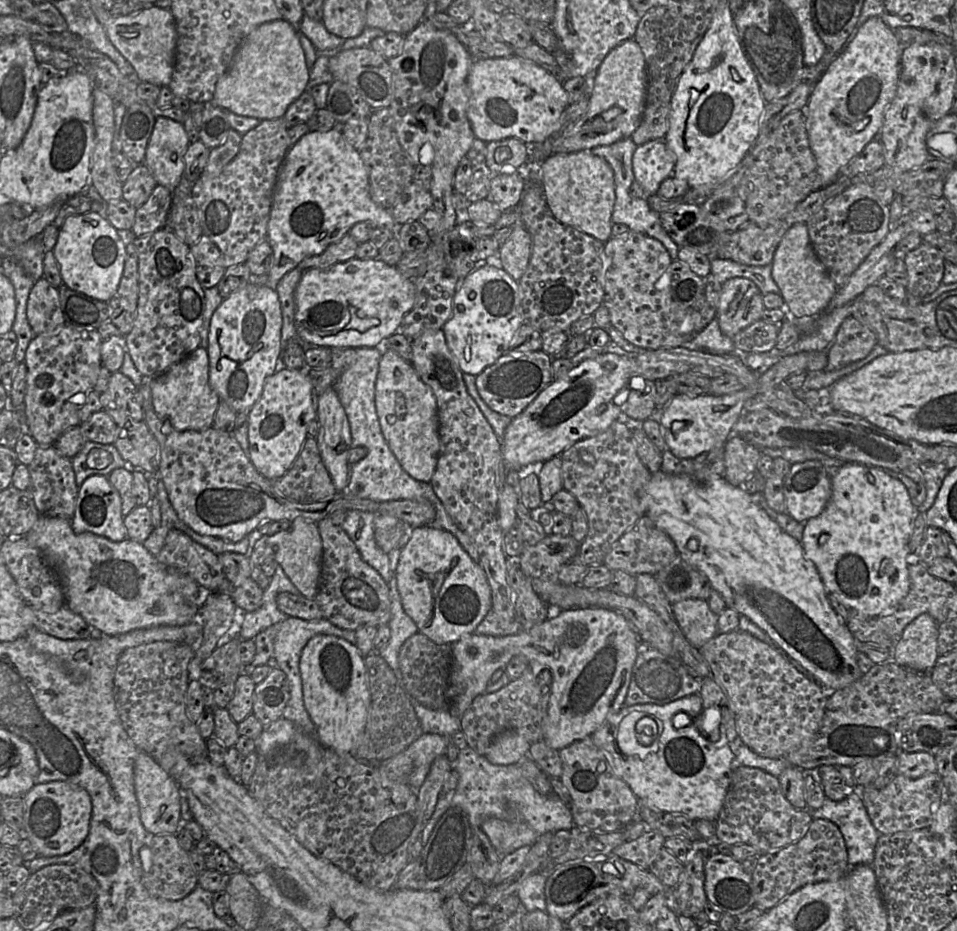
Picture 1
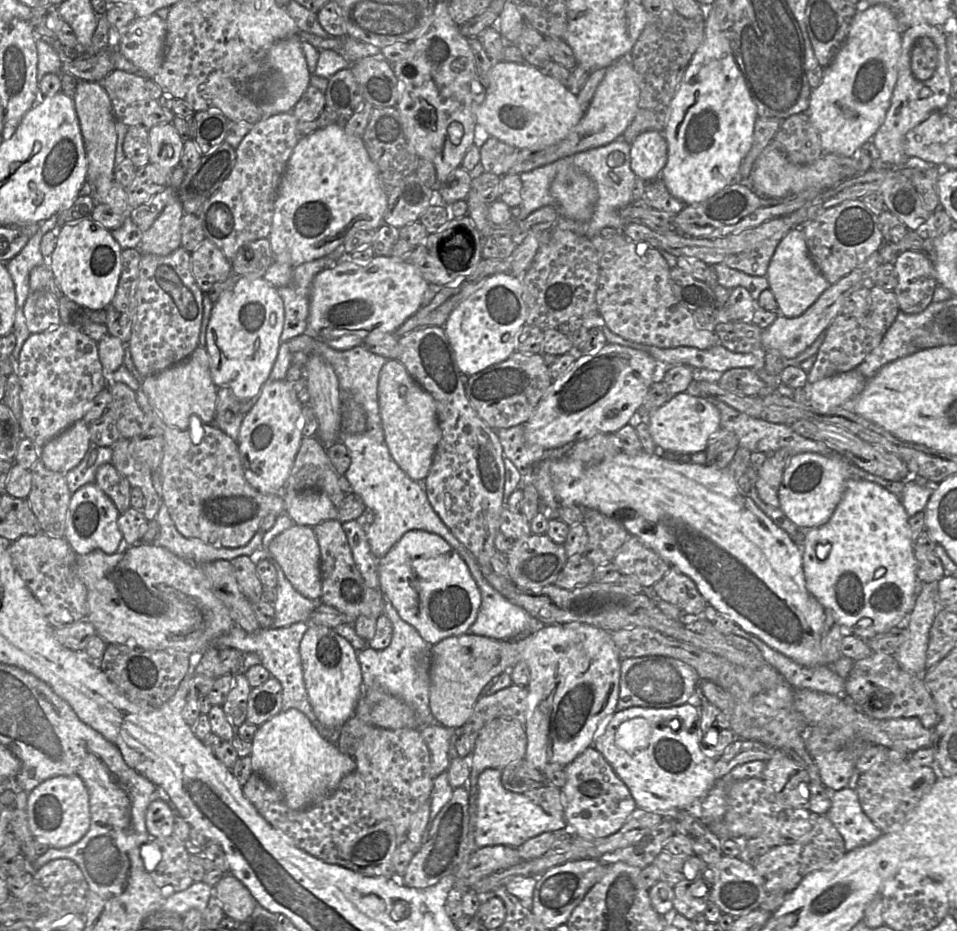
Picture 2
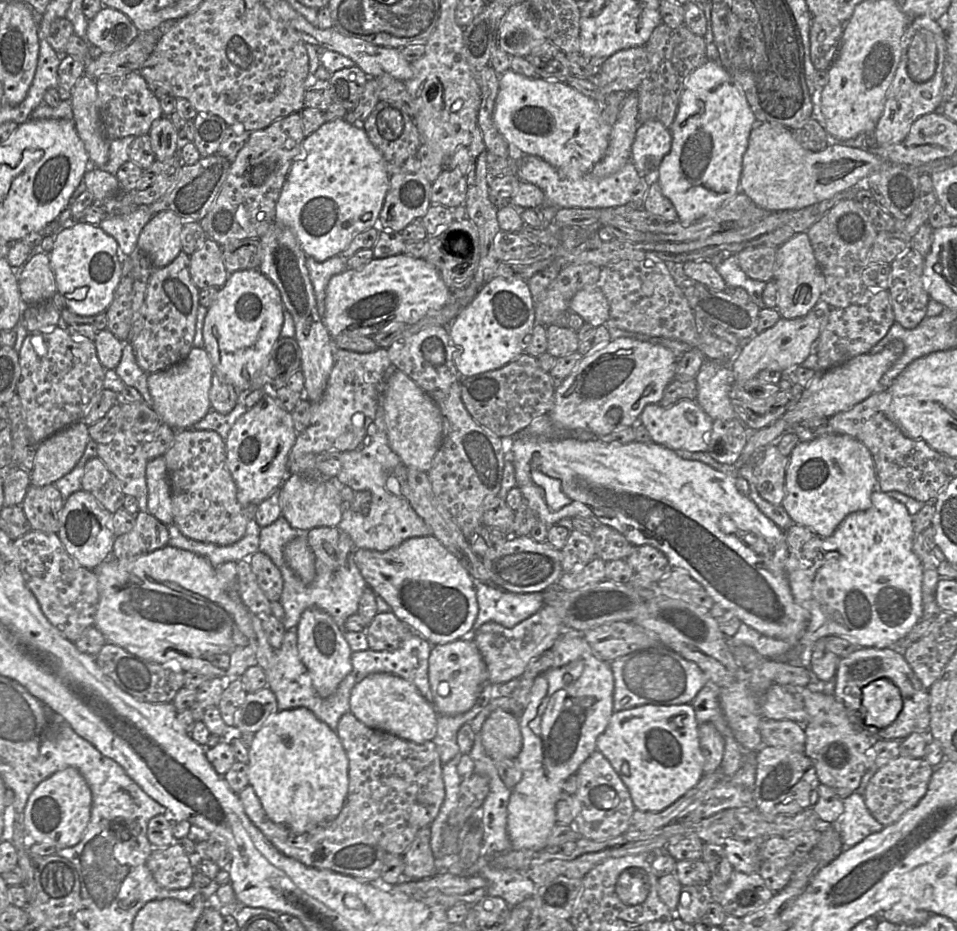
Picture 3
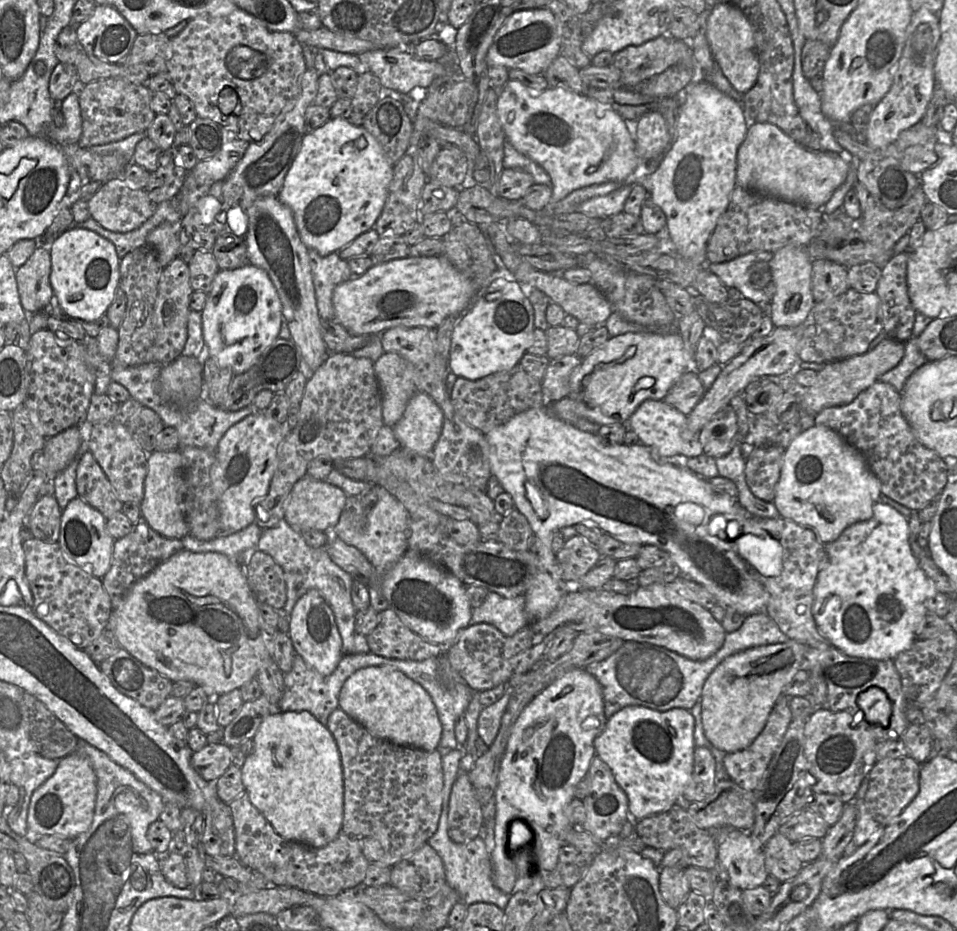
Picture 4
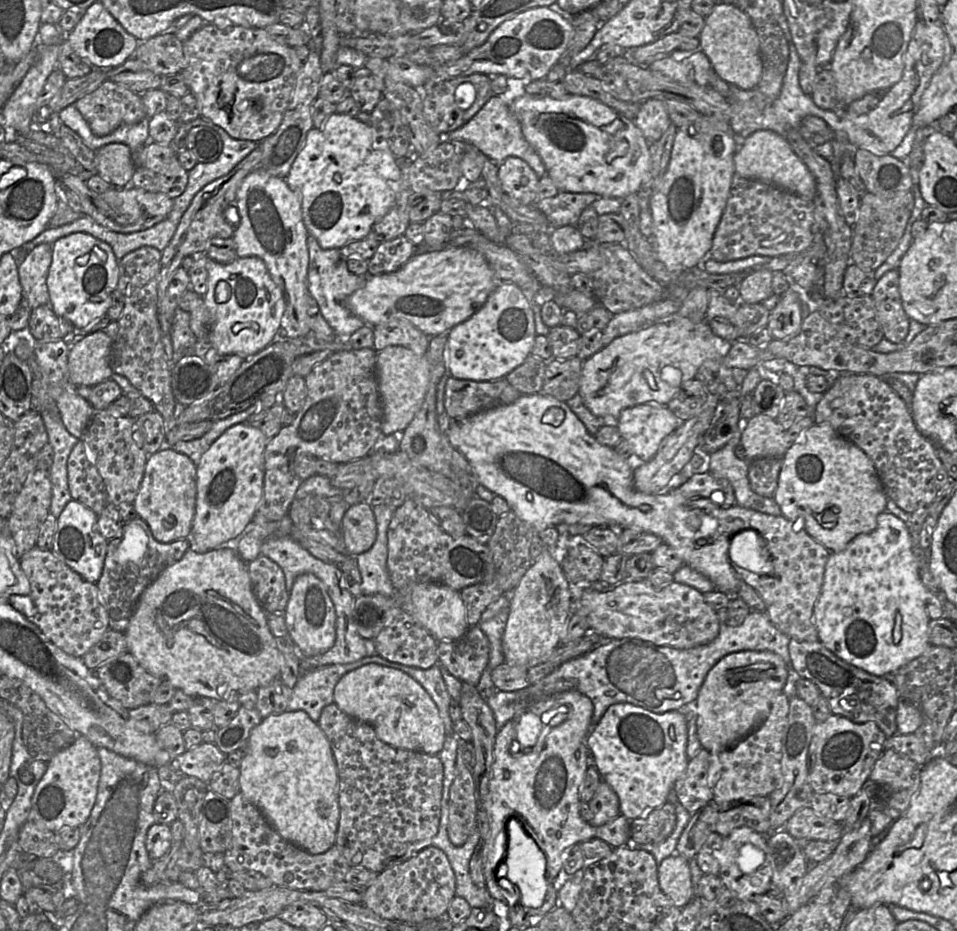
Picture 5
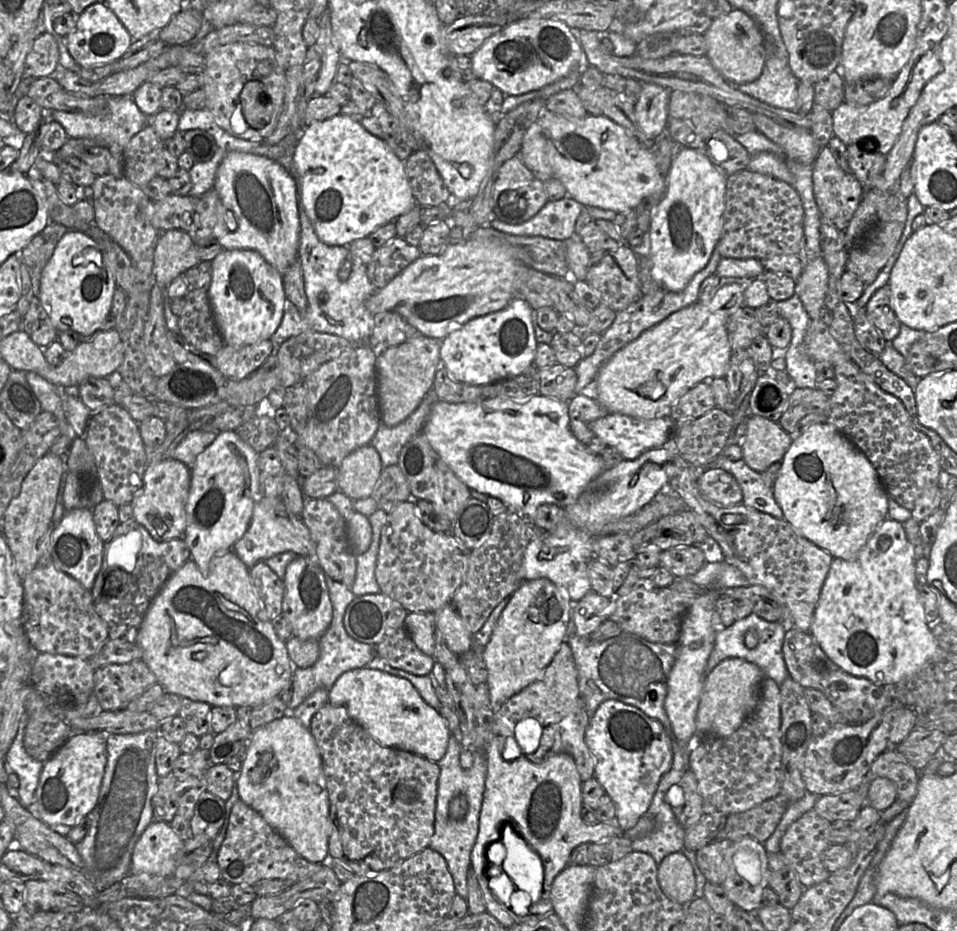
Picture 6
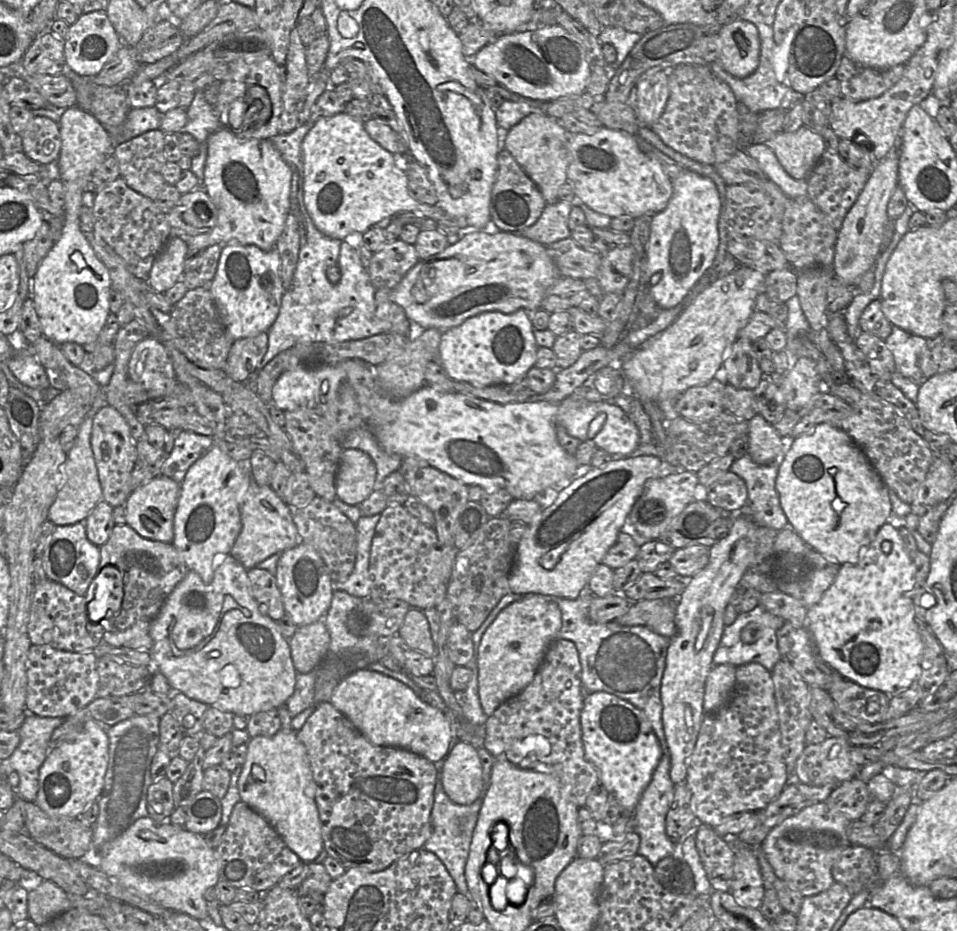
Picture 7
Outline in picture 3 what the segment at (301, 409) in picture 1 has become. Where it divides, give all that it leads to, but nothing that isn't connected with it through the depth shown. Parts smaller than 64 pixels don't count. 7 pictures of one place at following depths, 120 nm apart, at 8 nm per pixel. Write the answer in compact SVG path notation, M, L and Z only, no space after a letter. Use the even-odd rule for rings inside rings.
M265 394L262 399L243 414L233 425L225 441L226 463L237 487L237 500L242 505L259 505L274 490L292 475L287 470L287 461L298 432L294 428L292 415L282 409L275 398Z

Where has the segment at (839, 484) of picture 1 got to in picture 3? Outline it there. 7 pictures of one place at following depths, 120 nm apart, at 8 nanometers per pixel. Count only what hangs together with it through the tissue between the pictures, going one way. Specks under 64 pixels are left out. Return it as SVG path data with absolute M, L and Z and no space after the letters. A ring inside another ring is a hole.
M875 490L871 495L871 501L869 509L849 514L830 537L822 538L824 563L816 571L813 581L806 629L785 655L768 659L809 668L815 642L831 635L844 637L858 647L889 648L922 619L923 569L913 550L913 516L904 504L885 492Z

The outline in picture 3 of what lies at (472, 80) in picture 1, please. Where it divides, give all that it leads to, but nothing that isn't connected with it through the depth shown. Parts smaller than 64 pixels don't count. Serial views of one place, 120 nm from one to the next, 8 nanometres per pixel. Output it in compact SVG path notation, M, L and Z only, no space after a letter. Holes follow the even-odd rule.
M508 69L499 76L494 123L506 141L527 155L537 156L551 164L564 178L579 179L591 173L595 164L603 159L609 146L612 125L605 120L603 106L583 95L567 83L548 81L540 77L529 78Z

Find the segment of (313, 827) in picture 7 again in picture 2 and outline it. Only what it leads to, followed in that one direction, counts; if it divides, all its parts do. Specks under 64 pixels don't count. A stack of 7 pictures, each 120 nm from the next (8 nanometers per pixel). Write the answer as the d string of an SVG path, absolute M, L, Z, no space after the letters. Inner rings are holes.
M297 709L281 711L258 727L252 741L250 757L252 772L274 787L285 804L293 810L302 810L320 802L337 788L344 776L356 768L353 757L343 753L336 744L322 737L307 716Z

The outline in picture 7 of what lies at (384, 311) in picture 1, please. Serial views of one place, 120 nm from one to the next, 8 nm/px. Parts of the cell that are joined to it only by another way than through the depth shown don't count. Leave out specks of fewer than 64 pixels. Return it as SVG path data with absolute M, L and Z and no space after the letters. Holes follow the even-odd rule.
M483 231L469 233L459 239L456 244L448 245L442 252L419 262L403 277L400 283L391 290L391 299L400 305L409 320L415 326L421 328L437 328L442 332L461 325L466 319L488 311L499 311L505 314L513 313L519 309L525 309L532 313L541 309L541 303L547 289L553 285L561 277L555 263L548 255L546 247L538 242L535 242L519 233L499 231L495 234L487 234Z

